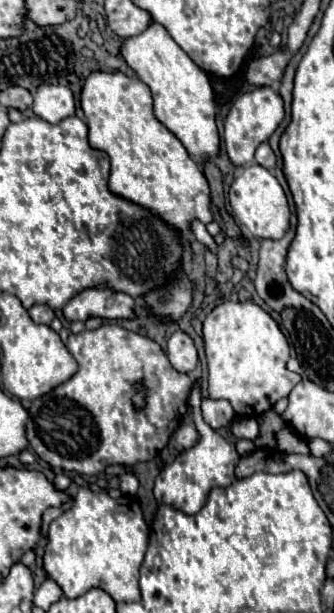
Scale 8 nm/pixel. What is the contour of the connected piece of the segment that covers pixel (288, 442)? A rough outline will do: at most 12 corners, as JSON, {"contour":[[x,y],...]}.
{"contour":[[288,425],[276,435],[282,453],[310,453]]}

